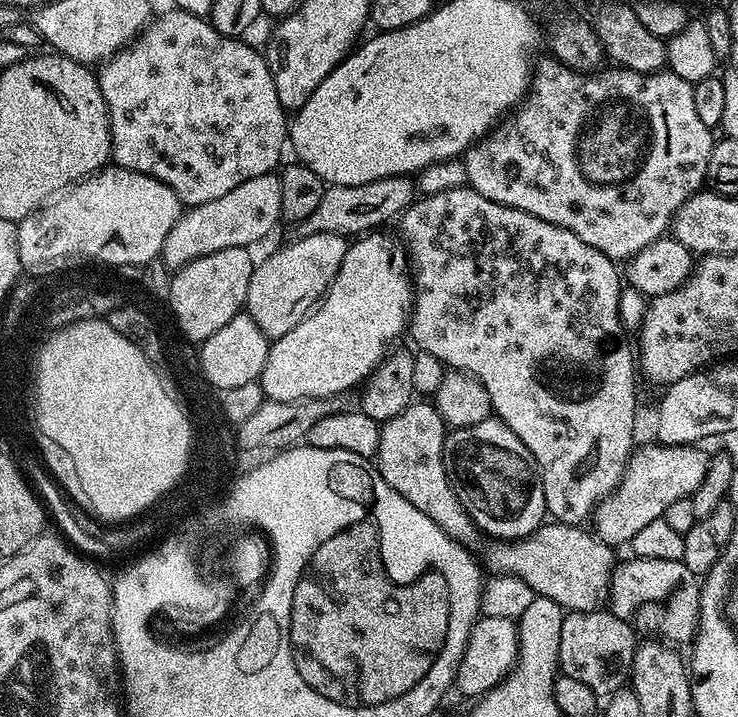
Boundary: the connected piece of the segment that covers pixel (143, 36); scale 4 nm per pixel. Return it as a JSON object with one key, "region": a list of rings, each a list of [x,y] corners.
{"region":[[[171,11],[159,13],[131,44],[103,61],[96,81],[108,107],[115,167],[161,180],[174,190],[181,205],[195,206],[230,194],[234,186],[250,178],[269,175],[281,163],[280,151],[286,148],[286,109],[278,102],[274,78],[259,51],[243,44],[243,39],[223,36],[195,11]]]}

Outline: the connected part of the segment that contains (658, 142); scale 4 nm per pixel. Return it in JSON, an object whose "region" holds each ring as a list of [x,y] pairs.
{"region":[[[555,58],[547,59],[548,60],[542,61],[541,64],[537,63],[535,65],[527,93],[524,99],[520,101],[515,111],[511,113],[510,119],[507,122],[497,123],[496,127],[493,128],[487,136],[484,136],[482,139],[476,141],[476,143],[473,144],[472,147],[464,153],[462,161],[465,166],[466,174],[468,175],[467,187],[474,189],[478,194],[482,194],[482,198],[490,198],[490,202],[498,202],[502,206],[517,208],[526,214],[534,214],[546,222],[550,222],[551,224],[556,224],[560,228],[570,230],[574,234],[578,234],[578,238],[582,238],[582,242],[586,242],[590,246],[594,246],[594,250],[602,250],[602,254],[606,254],[614,261],[627,262],[632,259],[632,256],[636,254],[638,250],[642,250],[648,246],[650,242],[661,239],[661,237],[663,237],[665,233],[669,231],[672,219],[674,219],[676,216],[676,211],[679,210],[693,194],[701,191],[701,189],[705,187],[706,177],[708,174],[708,159],[712,153],[712,145],[714,143],[713,129],[708,128],[706,126],[706,122],[702,122],[700,119],[698,119],[698,113],[696,113],[694,107],[694,90],[692,89],[692,85],[687,84],[687,82],[682,78],[678,78],[678,74],[674,74],[673,72],[667,70],[661,70],[658,72],[635,72],[629,68],[622,68],[619,66],[608,66],[603,70],[597,70],[589,74],[587,72],[576,72],[572,68],[568,68],[566,65],[561,64],[560,61]]]}

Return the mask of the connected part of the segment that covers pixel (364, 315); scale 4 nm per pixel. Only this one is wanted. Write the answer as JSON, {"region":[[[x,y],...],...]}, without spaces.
{"region":[[[373,230],[353,239],[342,258],[342,266],[338,266],[338,274],[328,283],[324,299],[302,322],[298,322],[298,326],[294,326],[294,330],[271,341],[259,379],[267,399],[294,402],[306,398],[339,397],[339,392],[348,392],[355,384],[356,387],[363,385],[369,374],[384,361],[395,345],[392,343],[403,332],[405,335],[414,285],[410,279],[405,249],[398,243],[397,237],[392,236],[387,236],[384,230]]]}

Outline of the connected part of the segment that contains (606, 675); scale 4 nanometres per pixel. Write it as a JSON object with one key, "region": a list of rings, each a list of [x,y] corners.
{"region":[[[611,610],[568,612],[562,622],[562,642],[558,642],[559,671],[604,698],[625,683],[637,647],[638,636],[632,625],[622,622]]]}

